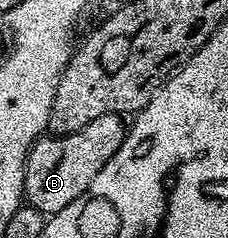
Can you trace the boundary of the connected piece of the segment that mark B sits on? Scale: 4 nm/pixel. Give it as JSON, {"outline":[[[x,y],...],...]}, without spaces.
{"outline":[[[120,114],[101,115],[72,133],[44,135],[31,146],[25,163],[23,196],[26,204],[37,211],[50,215],[69,207],[97,179],[97,171],[113,159],[121,147],[125,132],[125,121]]]}

